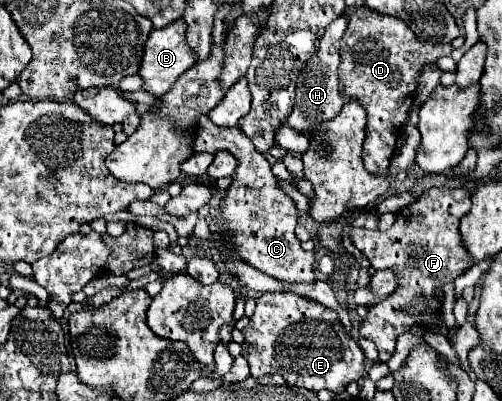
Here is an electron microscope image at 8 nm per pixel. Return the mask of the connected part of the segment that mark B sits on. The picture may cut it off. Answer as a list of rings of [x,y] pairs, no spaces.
[[[178,19],[162,29],[154,29],[144,45],[144,57],[142,57],[142,65],[138,75],[142,77],[144,85],[142,89],[146,89],[148,93],[152,93],[154,97],[162,97],[164,93],[170,91],[170,87],[176,83],[176,79],[194,65],[194,53],[190,51],[184,35],[186,35],[186,21]]]

